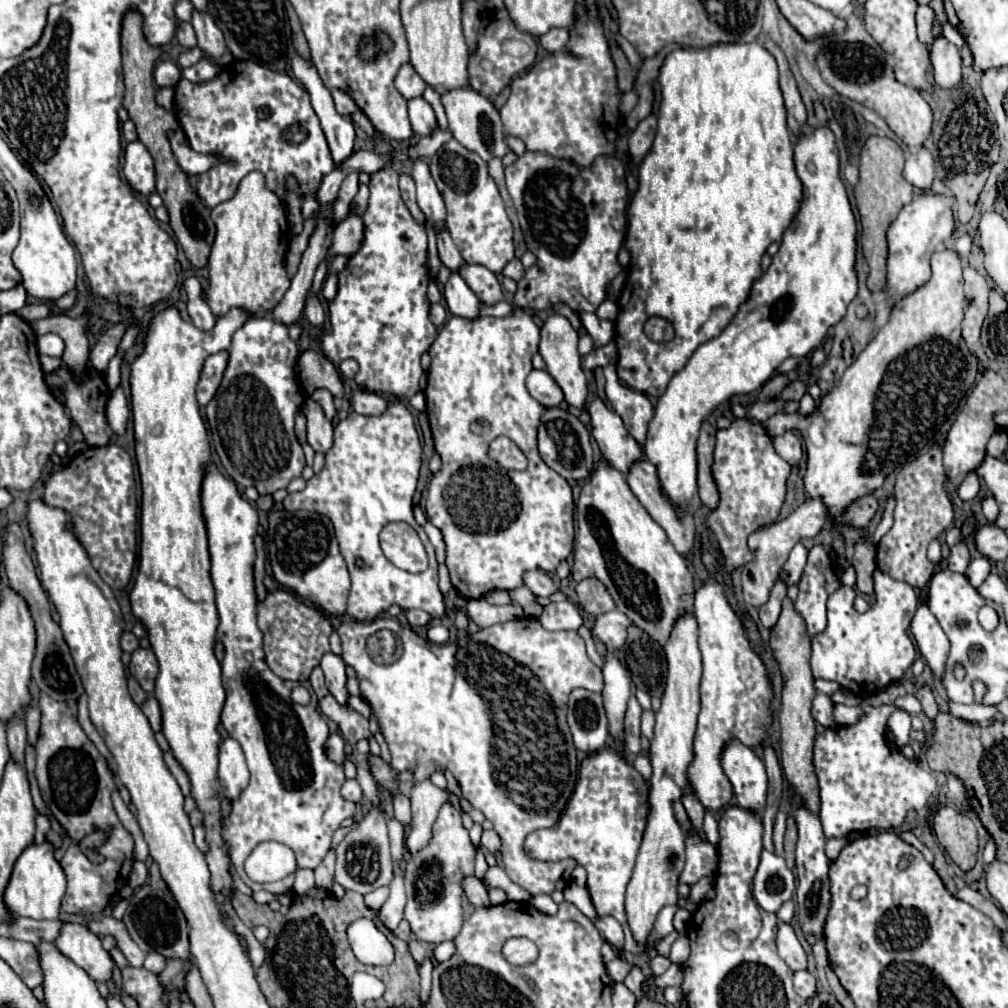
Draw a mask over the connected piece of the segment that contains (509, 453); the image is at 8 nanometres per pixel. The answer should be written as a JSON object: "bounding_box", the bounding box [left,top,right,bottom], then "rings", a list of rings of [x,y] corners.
{"bounding_box":[488,436,528,472],"rings":[[[500,436],[490,442],[488,456],[506,470],[520,470],[522,472],[528,468],[528,458],[524,456],[524,452],[506,436]]]}

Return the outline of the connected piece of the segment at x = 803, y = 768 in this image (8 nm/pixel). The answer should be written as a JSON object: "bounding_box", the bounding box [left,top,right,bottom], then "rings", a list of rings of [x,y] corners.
{"bounding_box":[770,598,820,812],"rings":[[[786,598],[782,602],[782,614],[776,626],[770,632],[770,650],[776,658],[784,688],[780,700],[780,748],[782,748],[782,772],[794,788],[794,794],[802,800],[804,808],[818,812],[820,798],[818,798],[818,780],[816,772],[812,770],[812,742],[816,736],[816,722],[810,714],[812,698],[816,694],[814,676],[810,672],[810,636],[804,630],[804,620],[796,614],[792,600]]]}

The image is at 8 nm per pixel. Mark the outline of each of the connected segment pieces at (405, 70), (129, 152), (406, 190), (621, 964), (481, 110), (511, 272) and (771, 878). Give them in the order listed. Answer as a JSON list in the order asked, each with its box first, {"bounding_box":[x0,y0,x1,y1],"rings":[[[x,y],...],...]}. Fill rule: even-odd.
[{"bounding_box":[396,62,426,98],"rings":[[[406,62],[400,66],[400,70],[396,74],[396,88],[404,98],[414,98],[424,92],[426,82],[418,76],[414,66],[410,62]]]},{"bounding_box":[124,140,154,196],"rings":[[[140,140],[128,142],[124,158],[124,176],[128,184],[144,196],[154,192],[154,162],[146,146]]]},{"bounding_box":[398,172,424,224],"rings":[[[398,172],[398,176],[400,176],[400,192],[402,192],[402,200],[404,200],[406,208],[412,212],[412,216],[414,216],[414,220],[416,220],[418,224],[424,224],[424,214],[422,214],[422,210],[420,210],[418,204],[416,204],[414,180],[412,180],[408,174],[404,174],[404,172]]]},{"bounding_box":[606,958,631,982],"rings":[[[616,958],[606,964],[606,969],[614,982],[623,982],[628,972],[631,970],[631,964]]]},{"bounding_box":[442,86,508,162],"rings":[[[468,86],[454,88],[454,90],[446,90],[442,94],[442,106],[446,110],[448,126],[450,126],[452,134],[462,146],[478,152],[486,162],[488,162],[488,158],[494,158],[494,156],[502,158],[508,152],[508,146],[504,144],[504,130],[502,130],[502,122],[500,122],[500,114],[486,96],[478,94],[476,90],[470,90]]]},{"bounding_box":[502,258,524,282],"rings":[[[514,258],[512,262],[508,262],[508,266],[502,270],[502,274],[518,282],[518,280],[524,276],[524,266],[520,264],[520,260],[518,260],[518,258]]]},{"bounding_box":[754,850,794,912],"rings":[[[762,850],[760,866],[754,876],[754,898],[766,912],[778,912],[794,894],[794,874],[782,856]]]}]

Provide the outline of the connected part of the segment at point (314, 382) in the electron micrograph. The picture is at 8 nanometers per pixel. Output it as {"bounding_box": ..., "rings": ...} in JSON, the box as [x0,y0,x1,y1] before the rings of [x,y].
{"bounding_box":[298,350,344,398],"rings":[[[304,350],[298,358],[298,380],[302,390],[310,396],[316,388],[326,388],[334,396],[342,398],[344,388],[336,366],[316,350]]]}

